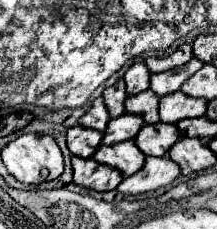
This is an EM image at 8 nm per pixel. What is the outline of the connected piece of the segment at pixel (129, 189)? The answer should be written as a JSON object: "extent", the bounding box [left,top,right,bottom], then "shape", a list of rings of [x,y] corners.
{"extent":[117,157,179,195],"shape":[[[147,157],[143,169],[139,169],[135,175],[125,177],[117,191],[127,195],[139,195],[147,191],[155,191],[159,187],[165,187],[173,183],[179,175],[179,165],[171,161],[169,157]]]}

